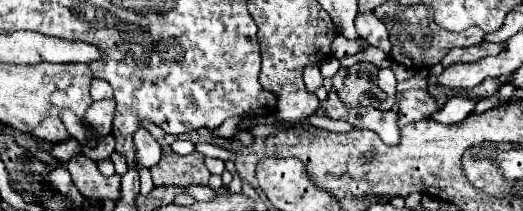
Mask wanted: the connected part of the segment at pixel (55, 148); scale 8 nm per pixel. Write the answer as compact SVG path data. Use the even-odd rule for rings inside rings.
M70 138L65 142L53 144L50 154L56 159L66 162L81 153L81 146L74 138Z

